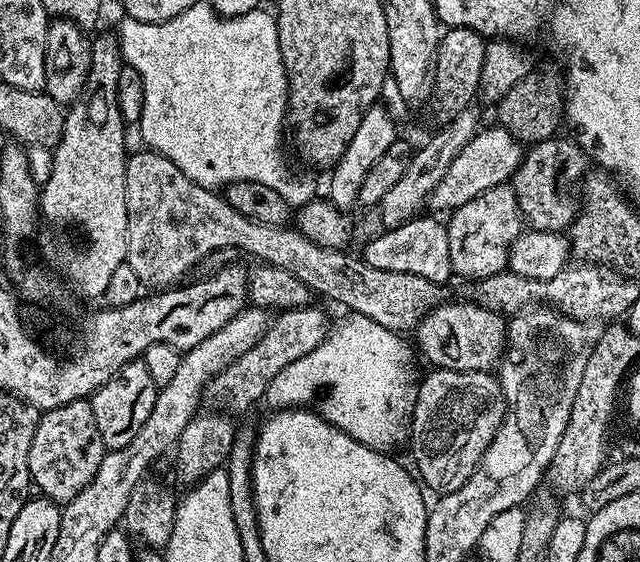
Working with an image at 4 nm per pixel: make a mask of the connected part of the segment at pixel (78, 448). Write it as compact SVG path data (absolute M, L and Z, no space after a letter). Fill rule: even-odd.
M79 398L70 404L62 404L53 410L45 410L36 425L34 440L30 444L28 477L43 497L63 504L74 500L98 472L106 451L102 436L98 436L98 424L94 424L91 401Z

